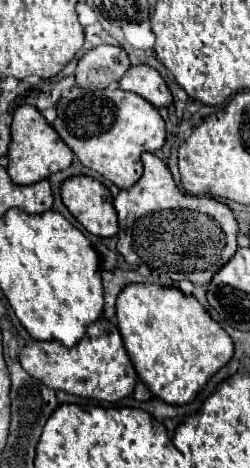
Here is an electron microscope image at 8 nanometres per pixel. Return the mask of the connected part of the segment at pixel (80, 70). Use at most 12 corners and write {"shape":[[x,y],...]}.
{"shape":[[119,45],[89,49],[77,63],[81,89],[107,89],[129,67]]}

